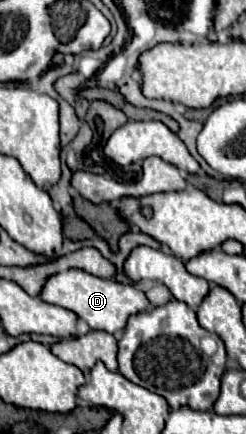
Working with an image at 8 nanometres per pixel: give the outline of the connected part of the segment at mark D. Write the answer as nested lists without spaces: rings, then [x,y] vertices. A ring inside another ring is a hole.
[[[67,270],[61,274],[55,274],[47,280],[41,298],[49,304],[57,304],[63,308],[73,310],[81,320],[85,320],[93,330],[103,330],[109,334],[121,334],[127,318],[137,312],[149,310],[149,300],[143,290],[137,290],[131,284],[121,284],[115,280],[103,280],[93,274],[87,274],[83,270]]]

